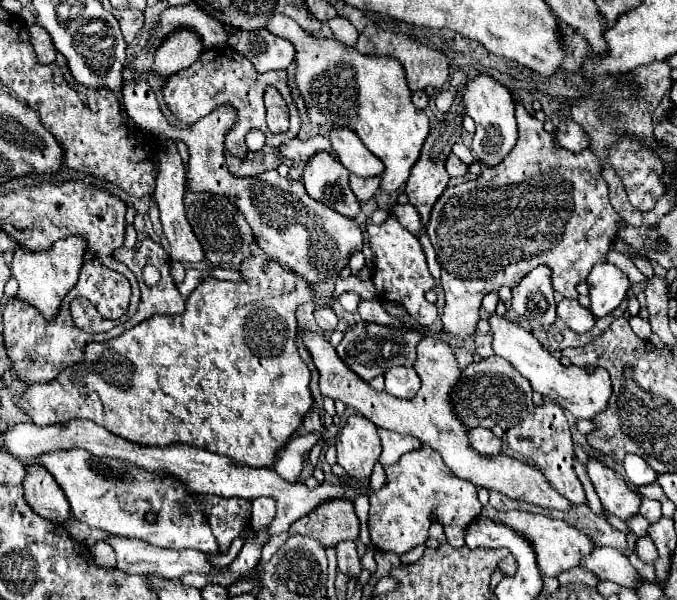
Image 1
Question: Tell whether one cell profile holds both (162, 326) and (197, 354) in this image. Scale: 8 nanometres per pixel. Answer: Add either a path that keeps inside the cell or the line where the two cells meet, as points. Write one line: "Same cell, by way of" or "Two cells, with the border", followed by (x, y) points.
Same cell, by way of (186, 341)

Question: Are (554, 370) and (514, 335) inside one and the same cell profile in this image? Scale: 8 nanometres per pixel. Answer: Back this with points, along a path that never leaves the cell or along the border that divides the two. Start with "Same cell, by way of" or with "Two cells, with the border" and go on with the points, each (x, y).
Same cell, by way of (517, 337)

